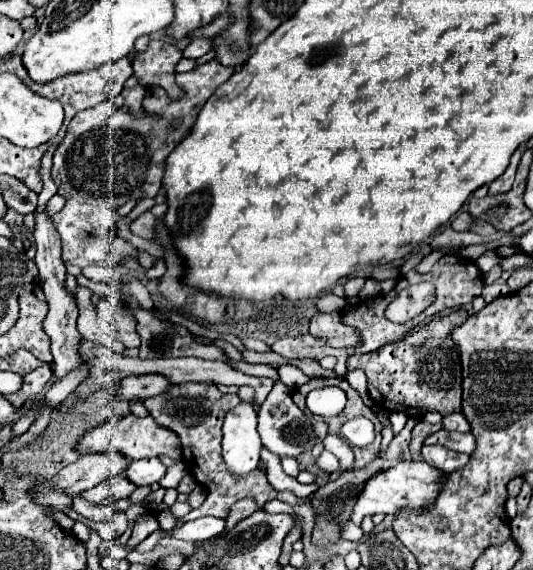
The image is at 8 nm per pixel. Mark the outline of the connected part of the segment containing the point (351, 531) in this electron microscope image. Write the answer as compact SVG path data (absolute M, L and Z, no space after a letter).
M347 522L347 524L343 526L341 534L343 534L345 540L351 540L351 542L361 542L361 538L363 538L363 530L361 530L359 526L355 526L353 522Z

